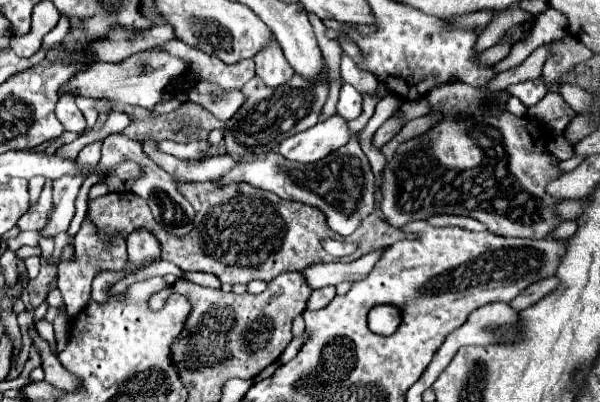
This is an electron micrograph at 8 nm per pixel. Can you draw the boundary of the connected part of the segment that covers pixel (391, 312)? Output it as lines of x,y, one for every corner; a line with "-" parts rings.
378,305
368,313
368,327
378,335
392,335
402,321
402,313
392,305

